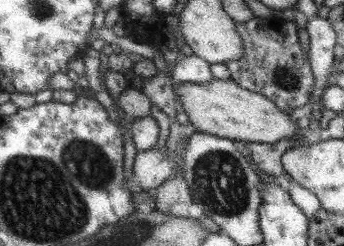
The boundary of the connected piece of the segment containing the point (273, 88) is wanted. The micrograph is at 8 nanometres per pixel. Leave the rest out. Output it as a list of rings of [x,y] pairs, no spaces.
[[[255,16],[246,22],[236,23],[237,33],[242,39],[243,55],[235,61],[222,63],[229,70],[229,79],[238,86],[263,94],[288,114],[309,102],[315,87],[315,75],[309,71],[310,61],[299,47],[297,29],[293,24],[271,16]]]

